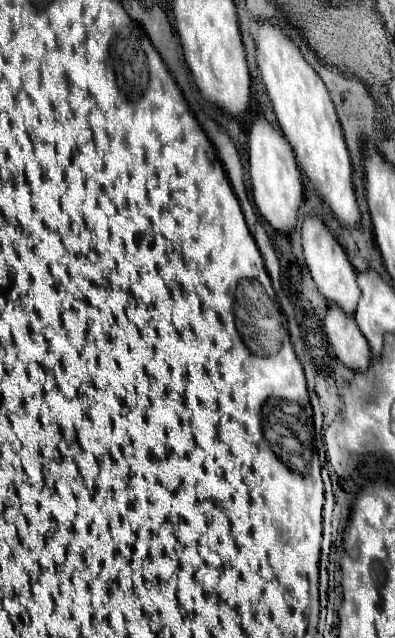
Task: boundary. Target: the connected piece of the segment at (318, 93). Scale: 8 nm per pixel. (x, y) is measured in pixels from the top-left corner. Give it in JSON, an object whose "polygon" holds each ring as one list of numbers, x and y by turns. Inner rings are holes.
{"polygon":[[261,19,255,27,255,47,257,47,257,67,259,67,259,75,267,87,267,95,273,103,273,111,277,117,277,123,285,135,285,139,293,145,295,157,299,167,305,171,305,175,309,177,309,181,315,185,315,189,319,191,321,199,331,207,333,215,347,225,355,225,359,223,359,207,355,201,355,193,353,193,353,179,351,179,351,159,347,153,347,145,345,145,345,137,343,137,343,129,341,123,337,119,333,101,329,97,329,91,323,83,323,79,315,73,315,69,305,61,305,57,301,55,299,47,293,43,293,39,289,35,285,35,285,31,279,25,273,25,269,19]]}

